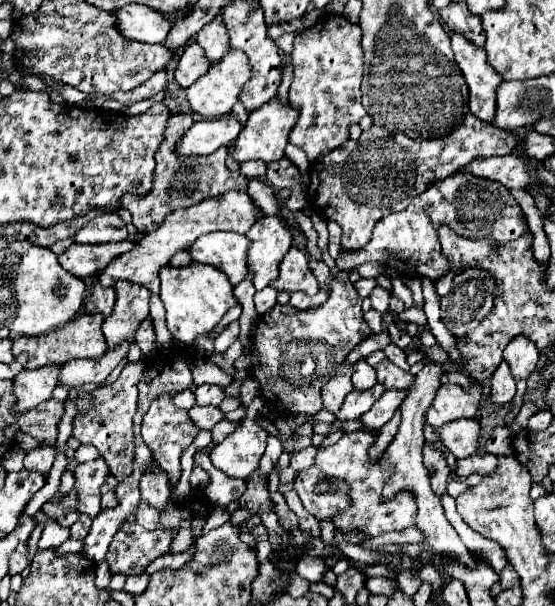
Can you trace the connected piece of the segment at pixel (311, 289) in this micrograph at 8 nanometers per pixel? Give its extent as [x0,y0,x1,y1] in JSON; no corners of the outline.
[271,247,319,295]

